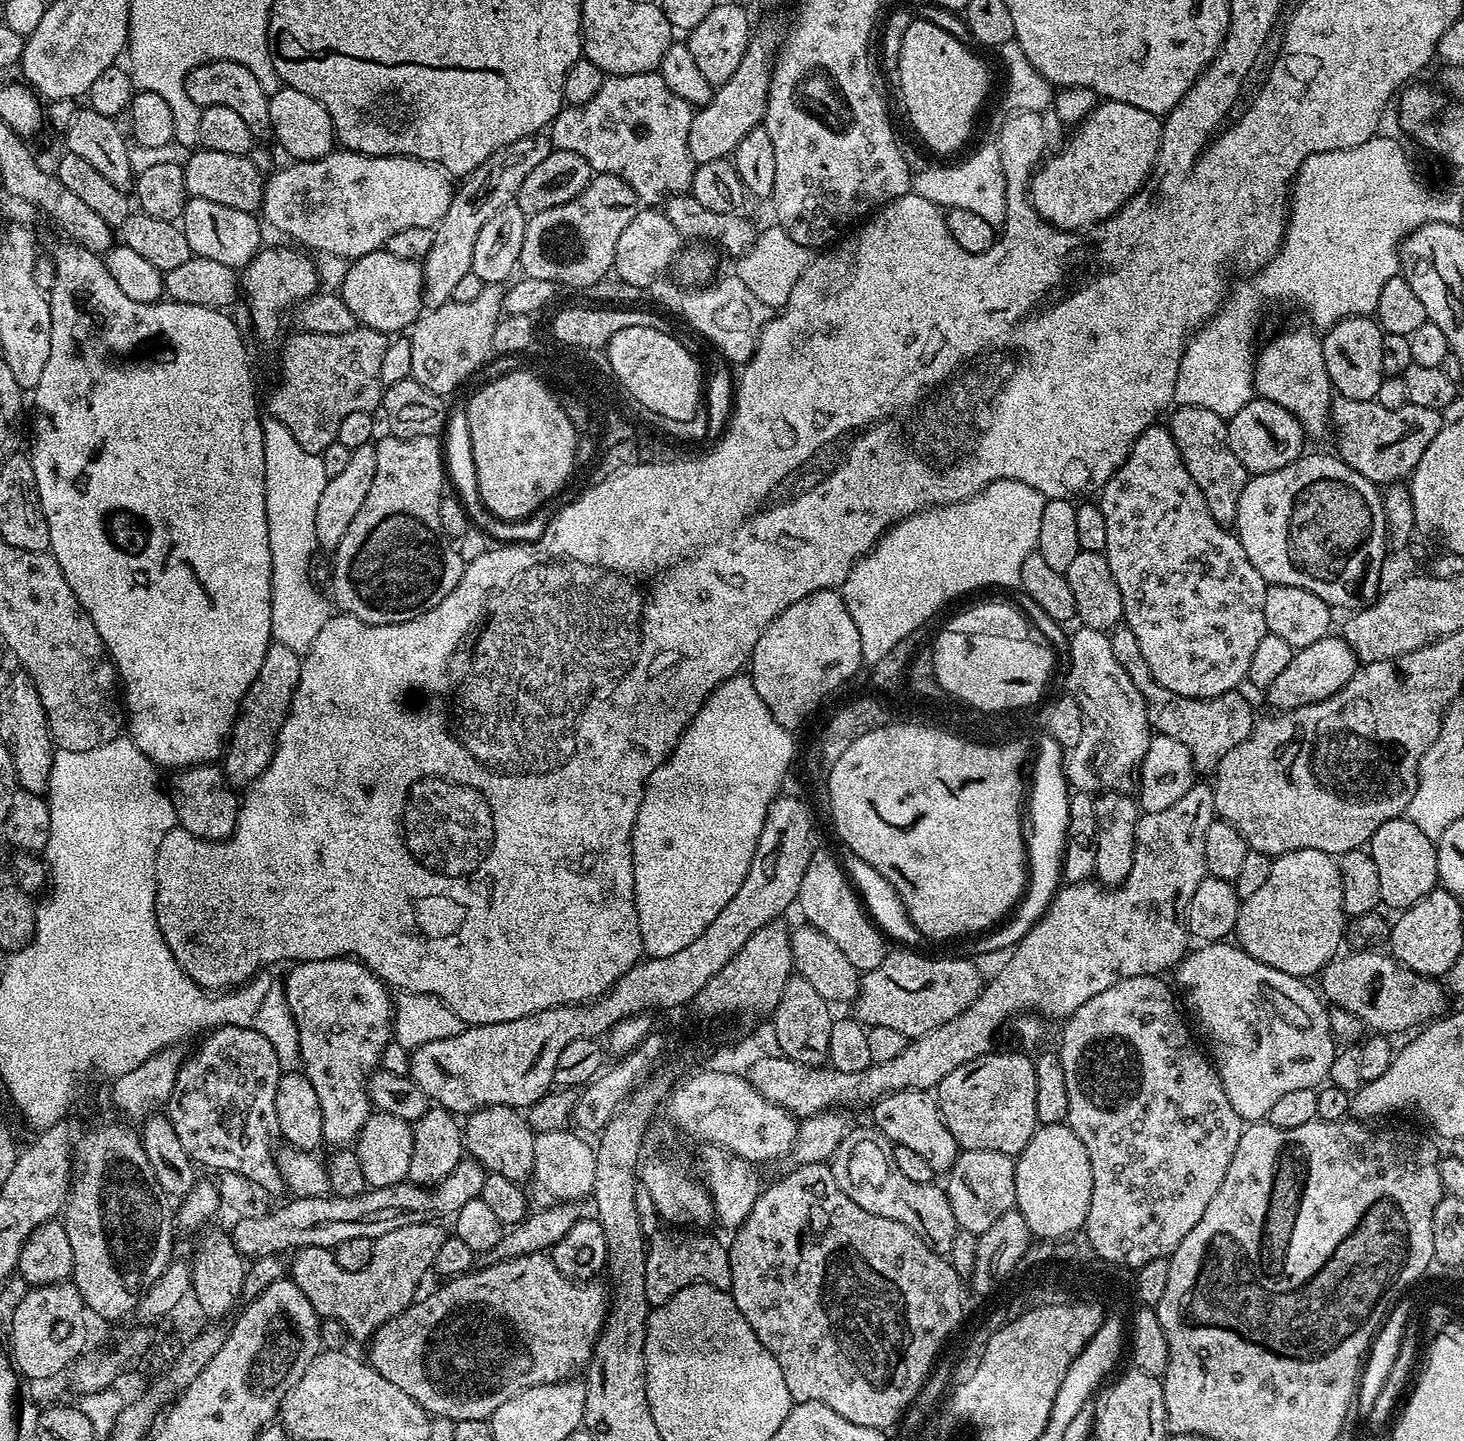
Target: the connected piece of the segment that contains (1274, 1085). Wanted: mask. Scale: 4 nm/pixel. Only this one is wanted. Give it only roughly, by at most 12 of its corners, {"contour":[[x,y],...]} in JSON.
{"contour":[[1204,942],[1175,987],[1241,1120],[1328,1080],[1311,983]]}

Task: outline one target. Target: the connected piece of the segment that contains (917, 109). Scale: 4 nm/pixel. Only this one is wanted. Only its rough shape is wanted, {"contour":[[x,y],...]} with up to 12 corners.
{"contour":[[932,20],[902,34],[900,96],[936,152],[968,140],[988,68]]}

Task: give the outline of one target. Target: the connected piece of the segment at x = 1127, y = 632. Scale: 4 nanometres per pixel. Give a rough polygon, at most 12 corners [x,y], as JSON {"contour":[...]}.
{"contour":[[1128,624],[1110,650],[1144,696],[1153,729],[1215,773],[1252,732],[1237,690],[1195,700],[1150,674]]}

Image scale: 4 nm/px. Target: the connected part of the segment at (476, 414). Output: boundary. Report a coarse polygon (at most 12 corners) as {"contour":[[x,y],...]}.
{"contour":[[529,376],[466,403],[478,490],[513,521],[576,465],[577,425]]}

